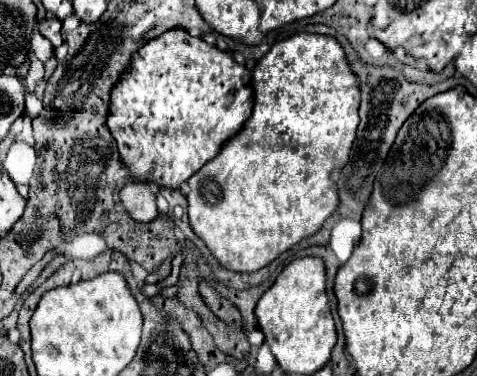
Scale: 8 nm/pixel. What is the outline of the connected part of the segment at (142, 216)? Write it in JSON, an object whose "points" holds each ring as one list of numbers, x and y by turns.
{"points":[[128,181,120,189,120,203,124,205,126,213,138,223,148,223,154,217,158,217,156,195,150,191,148,183]]}

